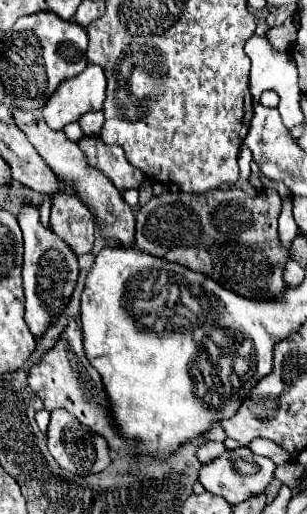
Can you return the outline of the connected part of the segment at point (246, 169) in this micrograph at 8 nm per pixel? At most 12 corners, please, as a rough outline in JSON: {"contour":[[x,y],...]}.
{"contour":[[242,144],[238,155],[240,177],[251,175],[252,153]]}

